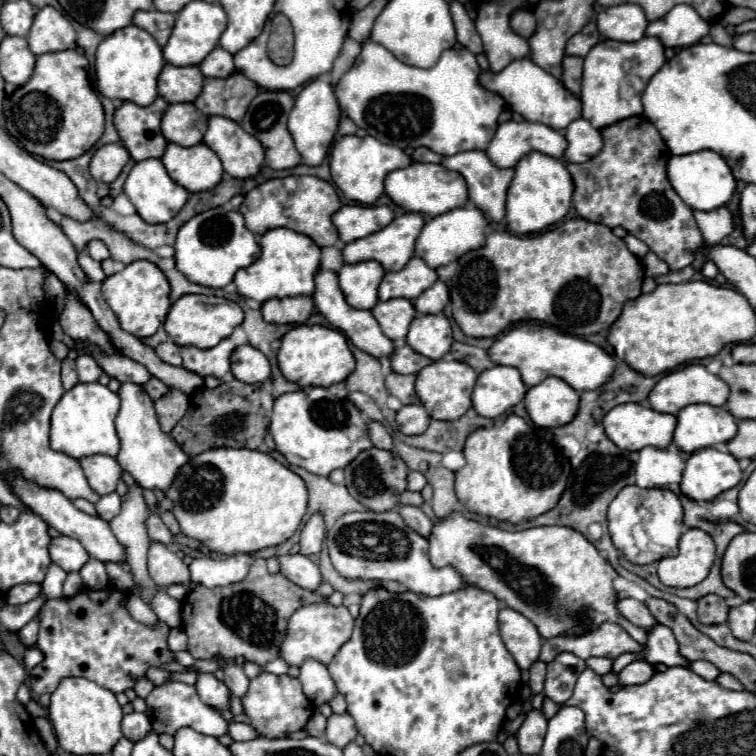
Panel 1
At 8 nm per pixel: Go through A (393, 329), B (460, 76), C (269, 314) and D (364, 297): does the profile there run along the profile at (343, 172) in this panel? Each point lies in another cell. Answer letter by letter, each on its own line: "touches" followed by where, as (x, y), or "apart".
A: apart
B: touches (385, 142)
C: apart
D: apart

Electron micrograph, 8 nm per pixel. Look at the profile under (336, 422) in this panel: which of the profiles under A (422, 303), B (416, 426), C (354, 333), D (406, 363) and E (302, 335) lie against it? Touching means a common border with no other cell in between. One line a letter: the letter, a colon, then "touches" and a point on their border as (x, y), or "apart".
A: apart
B: apart
C: apart
D: apart
E: touches (313, 385)

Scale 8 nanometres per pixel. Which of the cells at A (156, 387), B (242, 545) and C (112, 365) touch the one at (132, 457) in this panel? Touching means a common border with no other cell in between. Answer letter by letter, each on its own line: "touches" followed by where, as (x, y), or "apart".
A: touches (148, 394)
B: touches (176, 474)
C: touches (132, 382)

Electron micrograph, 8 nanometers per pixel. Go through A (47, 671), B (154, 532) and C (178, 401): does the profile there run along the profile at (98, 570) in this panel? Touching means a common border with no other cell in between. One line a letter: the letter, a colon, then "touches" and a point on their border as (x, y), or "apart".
A: touches (97, 589)
B: apart
C: apart

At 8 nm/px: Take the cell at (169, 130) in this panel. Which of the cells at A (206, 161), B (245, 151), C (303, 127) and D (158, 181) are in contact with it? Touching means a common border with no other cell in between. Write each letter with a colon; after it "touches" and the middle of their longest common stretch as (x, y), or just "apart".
A: touches (184, 146)
B: touches (205, 129)
C: apart
D: apart

